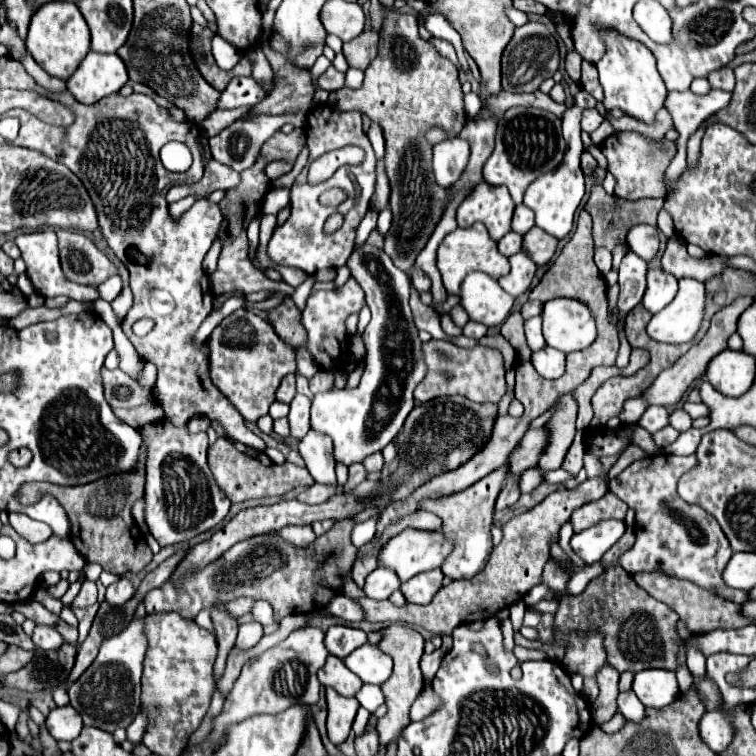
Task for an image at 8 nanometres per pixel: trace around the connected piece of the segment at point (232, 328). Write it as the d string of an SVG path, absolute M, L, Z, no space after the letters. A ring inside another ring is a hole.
M239 309L235 313L231 313L229 317L225 317L213 329L209 347L211 347L211 355L209 355L211 381L239 409L239 413L245 417L245 421L257 421L259 417L267 415L269 405L275 401L275 391L277 391L281 379L287 373L297 369L295 367L295 349L291 345L287 345L263 317L255 315L249 309Z

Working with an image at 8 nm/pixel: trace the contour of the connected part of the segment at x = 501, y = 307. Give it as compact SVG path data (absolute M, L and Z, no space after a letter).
M479 271L465 277L459 297L469 319L487 327L501 325L513 307L513 297L505 295L493 277Z

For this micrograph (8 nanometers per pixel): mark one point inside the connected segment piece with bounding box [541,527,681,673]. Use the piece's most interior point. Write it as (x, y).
(640, 631)

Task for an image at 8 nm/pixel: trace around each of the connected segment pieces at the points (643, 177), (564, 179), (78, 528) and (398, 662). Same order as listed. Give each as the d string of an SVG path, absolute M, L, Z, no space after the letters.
M613 133L601 143L601 151L609 161L609 173L615 177L615 197L637 201L641 197L665 197L663 173L675 155L675 143L665 139L665 147L657 147L639 133Z
M579 91L575 95L575 103L573 107L569 107L563 115L563 139L566 143L566 151L561 163L561 167L557 167L555 171L551 173L545 173L541 175L539 179L535 179L527 191L525 191L525 197L523 197L523 203L533 209L535 213L535 225L541 227L543 231L547 231L549 235L557 237L557 239L563 239L571 227L573 227L573 215L585 195L585 175L579 167L579 157L583 153L583 147L581 147L581 127L579 127L579 121L581 121L581 113L583 109L587 107L593 107L597 101L587 93L587 91Z
M145 445L141 451L141 465L133 473L119 473L105 479L97 479L87 485L63 487L51 483L51 493L63 505L71 521L71 541L87 563L99 563L103 571L125 575L129 571L141 571L153 557L145 543L145 535L131 517L131 505L143 495L145 487Z
M389 625L383 631L383 639L379 643L379 649L383 653L387 653L393 659L393 663L395 663L393 675L389 677L389 681L385 681L381 685L381 689L385 691L385 697L387 697L387 713L385 713L385 717L377 719L377 725L375 725L375 729L379 733L379 743L381 745L389 745L411 723L409 709L411 709L413 701L421 695L423 685L425 685L421 669L419 669L419 659L423 655L423 637L415 629L411 629L411 627Z

